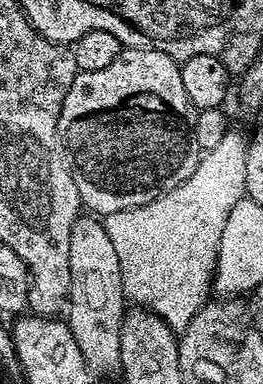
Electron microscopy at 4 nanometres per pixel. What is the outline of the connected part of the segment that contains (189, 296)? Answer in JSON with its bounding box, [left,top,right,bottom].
[104,131,247,335]

